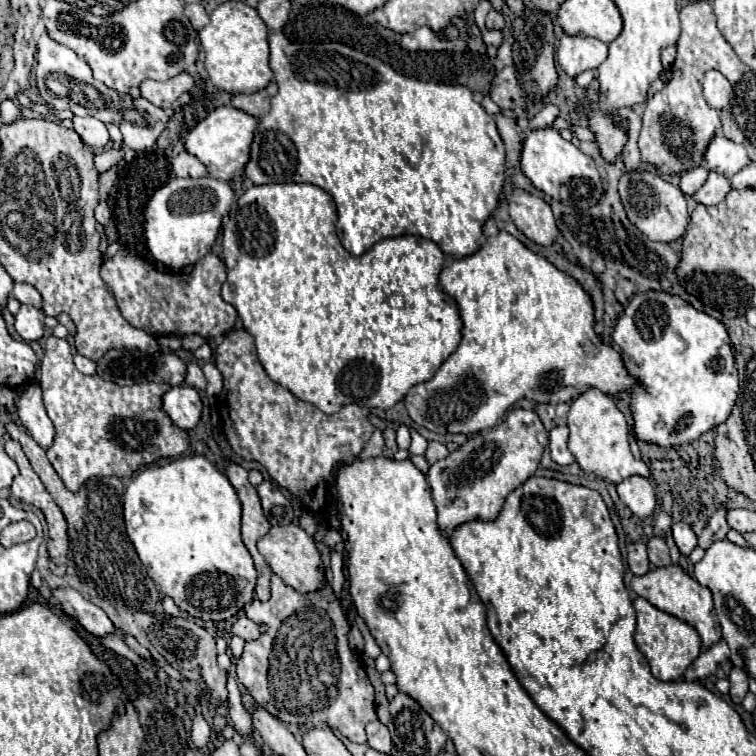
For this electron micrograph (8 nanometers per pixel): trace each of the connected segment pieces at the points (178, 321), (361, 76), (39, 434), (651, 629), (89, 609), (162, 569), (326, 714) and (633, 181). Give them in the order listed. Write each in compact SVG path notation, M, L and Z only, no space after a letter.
M120 249L114 257L102 263L100 275L116 299L122 317L136 329L146 329L148 335L202 335L216 339L226 335L236 323L236 309L220 297L222 283L226 281L224 261L216 253L208 253L194 265L190 273L170 273L158 269L152 261L144 259L136 249Z
M278 33L268 37L270 41L270 69L274 73L274 81L278 85L278 93L272 97L270 113L264 115L258 121L250 161L246 163L246 177L256 183L312 183L322 187L326 193L330 193L336 201L338 220L336 232L343 247L352 255L362 255L368 251L374 243L386 237L398 237L398 235L420 235L426 239L432 239L446 255L452 257L466 257L472 255L478 249L478 239L482 235L482 225L488 219L488 215L498 205L498 193L504 183L504 145L496 131L494 117L490 117L478 101L474 101L474 95L462 87L462 85L448 85L448 83L432 83L432 81L420 81L414 77L406 77L398 71L394 71L390 65L382 63L376 57L370 57L362 51L350 49L342 43L318 43L318 45L300 45L290 43L280 37Z
M36 385L24 387L24 391L20 393L20 399L18 399L18 417L42 449L48 449L52 445L54 425L44 411L40 387L36 387Z
M636 599L634 601L636 609L636 631L634 631L634 641L638 649L646 655L652 675L660 681L678 681L684 673L684 669L700 655L700 637L698 633L684 621L656 609L652 603L646 599Z
M56 587L52 589L54 599L60 603L62 611L72 615L74 619L78 619L78 623L92 635L108 635L114 631L112 621L106 617L106 613L96 607L94 603L86 601L76 589L72 587Z
M202 455L180 457L164 465L146 467L132 479L124 495L126 533L142 565L148 569L148 575L182 611L202 621L232 619L254 599L258 573L240 537L240 515L240 499L228 477Z
M272 575L272 595L266 603L252 601L246 607L248 619L256 625L266 625L268 631L262 633L256 641L248 641L244 645L242 657L236 661L238 681L246 687L246 691L254 697L254 701L270 711L274 717L286 723L298 723L308 727L328 725L340 731L354 743L366 743L364 727L370 721L376 721L374 707L374 687L354 651L348 645L350 623L344 617L340 603L336 601L330 587L324 587L314 593L300 595L292 587L284 585L278 575Z
M638 169L622 175L620 179L620 197L628 219L652 241L674 241L684 235L688 217L686 197L678 185L664 181L654 169Z

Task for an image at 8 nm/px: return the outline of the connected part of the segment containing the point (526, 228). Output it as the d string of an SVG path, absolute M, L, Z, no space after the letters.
M514 189L508 195L508 213L510 213L512 221L516 223L516 227L528 239L532 239L540 245L554 243L554 239L558 235L558 227L552 217L552 209L544 199L532 195L524 189Z

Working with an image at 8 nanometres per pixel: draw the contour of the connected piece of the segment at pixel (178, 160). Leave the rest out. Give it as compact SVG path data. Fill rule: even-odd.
M182 151L178 157L170 159L171 173L175 177L192 177L192 179L200 179L206 175L204 165L194 157L188 155L186 151Z

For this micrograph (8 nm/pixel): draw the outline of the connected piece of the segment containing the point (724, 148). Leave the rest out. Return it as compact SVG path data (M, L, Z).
M724 135L712 137L704 151L704 163L710 171L722 173L726 177L732 177L738 173L744 165L750 163L748 153L738 143L732 143Z

